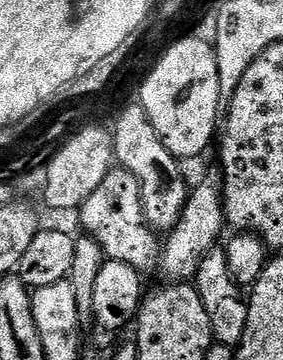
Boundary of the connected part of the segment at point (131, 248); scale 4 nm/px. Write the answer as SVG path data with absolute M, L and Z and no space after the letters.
M115 168L111 173L105 176L105 180L101 180L101 184L97 188L97 192L93 192L93 196L89 196L89 200L85 200L77 211L77 217L83 221L83 226L88 235L95 239L97 244L101 244L104 255L112 262L124 262L136 268L144 268L143 266L153 267L160 261L161 242L157 237L156 231L152 229L150 223L147 222L146 216L143 214L143 204L139 184L137 180L125 169Z

